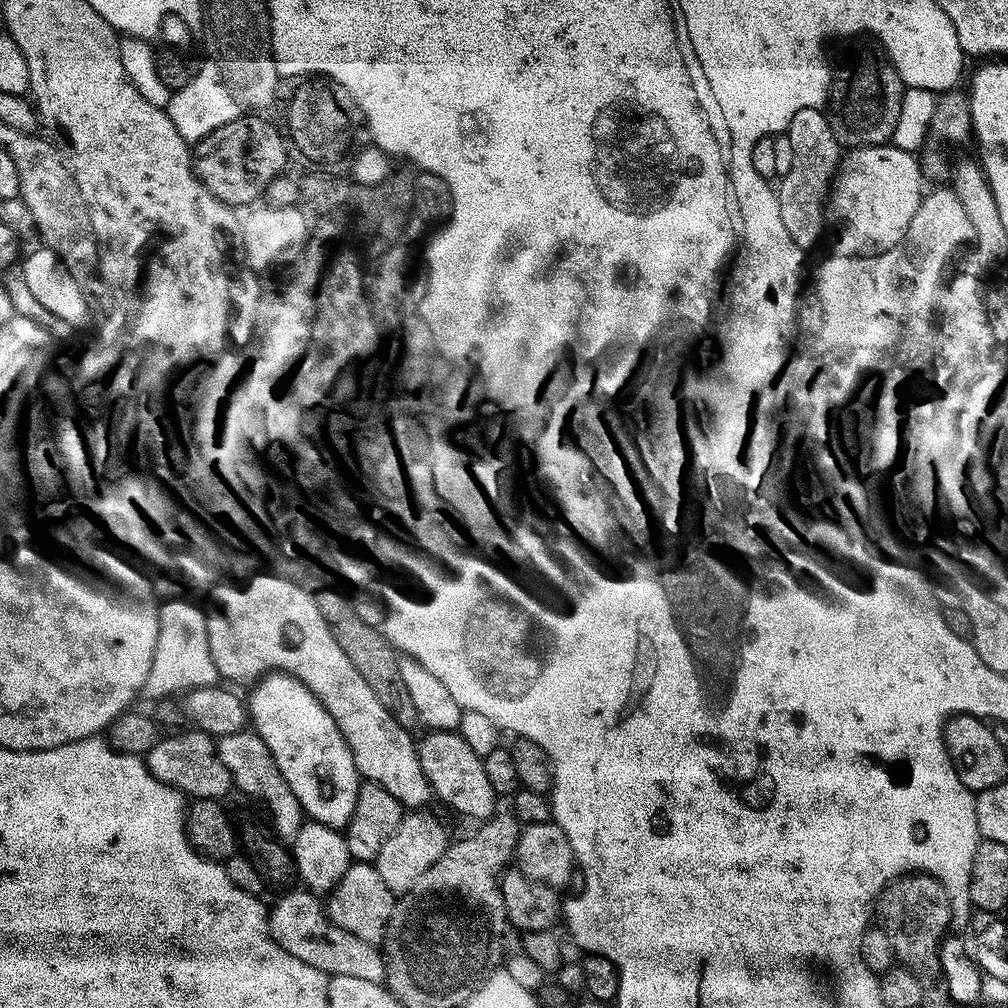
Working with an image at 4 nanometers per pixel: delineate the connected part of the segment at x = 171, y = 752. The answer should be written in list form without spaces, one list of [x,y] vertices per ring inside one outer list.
[[[184,730],[178,736],[165,735],[157,739],[155,746],[146,753],[146,763],[162,782],[198,800],[220,800],[234,788],[231,774],[220,761],[217,741],[207,732]]]

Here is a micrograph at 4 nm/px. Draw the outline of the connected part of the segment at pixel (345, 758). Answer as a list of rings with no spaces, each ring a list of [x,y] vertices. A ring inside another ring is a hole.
[[[269,672],[251,685],[252,693],[246,696],[246,707],[251,727],[266,742],[266,750],[274,758],[278,770],[282,770],[282,778],[290,786],[294,798],[298,798],[305,817],[309,821],[325,824],[327,828],[347,829],[355,810],[355,800],[362,783],[362,777],[356,771],[354,758],[330,714],[318,702],[318,698],[305,684],[298,682],[284,672]]]

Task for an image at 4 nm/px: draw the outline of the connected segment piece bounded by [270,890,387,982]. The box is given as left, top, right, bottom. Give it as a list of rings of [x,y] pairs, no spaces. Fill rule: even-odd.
[[[299,890],[300,892],[285,891],[284,897],[276,904],[276,910],[273,909],[270,920],[275,933],[278,935],[280,942],[295,957],[302,959],[308,965],[314,966],[326,972],[330,976],[344,976],[352,978],[361,978],[367,981],[382,982],[387,975],[387,963],[385,957],[381,956],[378,949],[375,948],[371,939],[356,935],[348,931],[340,924],[333,922],[327,915],[320,913],[321,897],[311,890]]]

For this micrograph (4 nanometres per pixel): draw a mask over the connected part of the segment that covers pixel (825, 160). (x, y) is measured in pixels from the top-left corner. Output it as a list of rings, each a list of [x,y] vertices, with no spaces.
[[[818,108],[798,110],[798,114],[794,114],[788,124],[786,135],[794,150],[794,163],[778,180],[778,214],[782,214],[782,223],[786,225],[796,245],[811,250],[819,242],[820,235],[826,232],[826,201],[832,187],[832,178],[840,166],[842,146],[832,132],[827,115]]]

